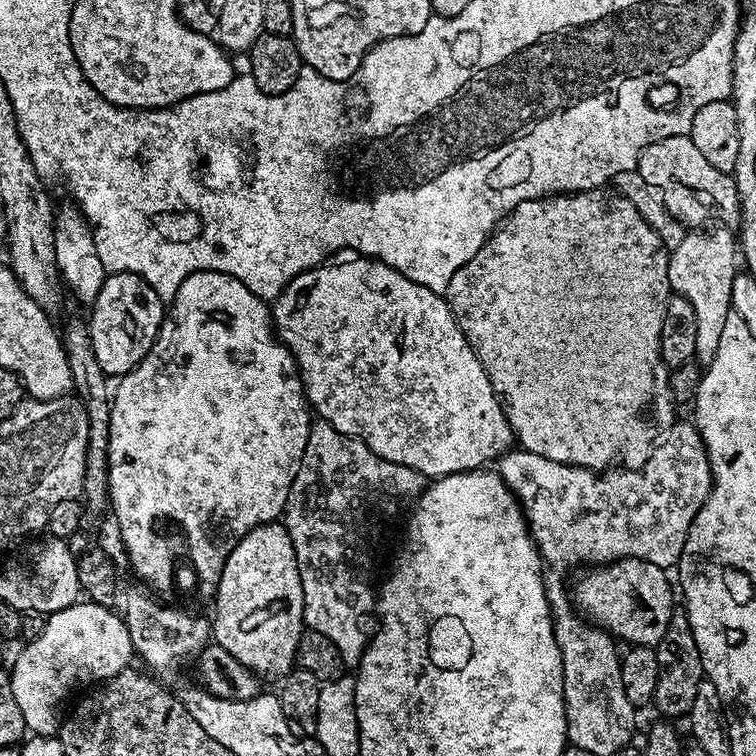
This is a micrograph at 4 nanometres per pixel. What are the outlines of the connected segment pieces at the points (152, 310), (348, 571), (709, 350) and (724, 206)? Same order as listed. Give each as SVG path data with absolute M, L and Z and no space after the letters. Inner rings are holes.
M137 272L105 275L102 290L98 290L98 298L90 306L92 320L87 321L87 326L98 366L106 375L119 378L140 365L156 342L165 311L165 301Z
M323 422L313 423L310 434L308 435L308 441L306 442L306 450L302 454L302 462L298 466L298 474L290 486L288 505L284 507L282 523L284 527L288 529L290 542L294 546L294 554L298 558L298 574L302 578L304 623L307 631L326 634L326 638L330 638L330 642L334 642L334 646L338 646L338 650L342 654L345 665L359 665L362 654L368 645L370 633L374 628L374 613L376 611L378 588L375 583L372 585L372 547L375 546L376 539L379 538L380 531L383 530L384 524L390 523L403 508L404 511L411 509L425 487L426 478L418 470L410 470L410 466L402 466L398 462L390 462L386 458L374 454L374 450L370 450L361 440L356 440L352 436L342 434L332 424L325 424Z
M724 228L713 232L689 231L680 245L668 252L668 287L694 310L694 322L698 322L695 359L704 366L714 362L718 342L722 342L722 326L726 326L726 314L732 311L732 283L738 271L736 260L738 264L737 237Z
M691 135L662 138L662 142L654 142L650 146L646 146L646 150L640 152L638 171L649 188L662 194L668 213L681 220L685 226L695 225L692 223L696 220L696 208L721 208L728 216L735 217L737 215L740 199L735 179L729 173L714 170L714 166L710 166L710 162L706 162L706 158L702 158L698 146L694 146Z

